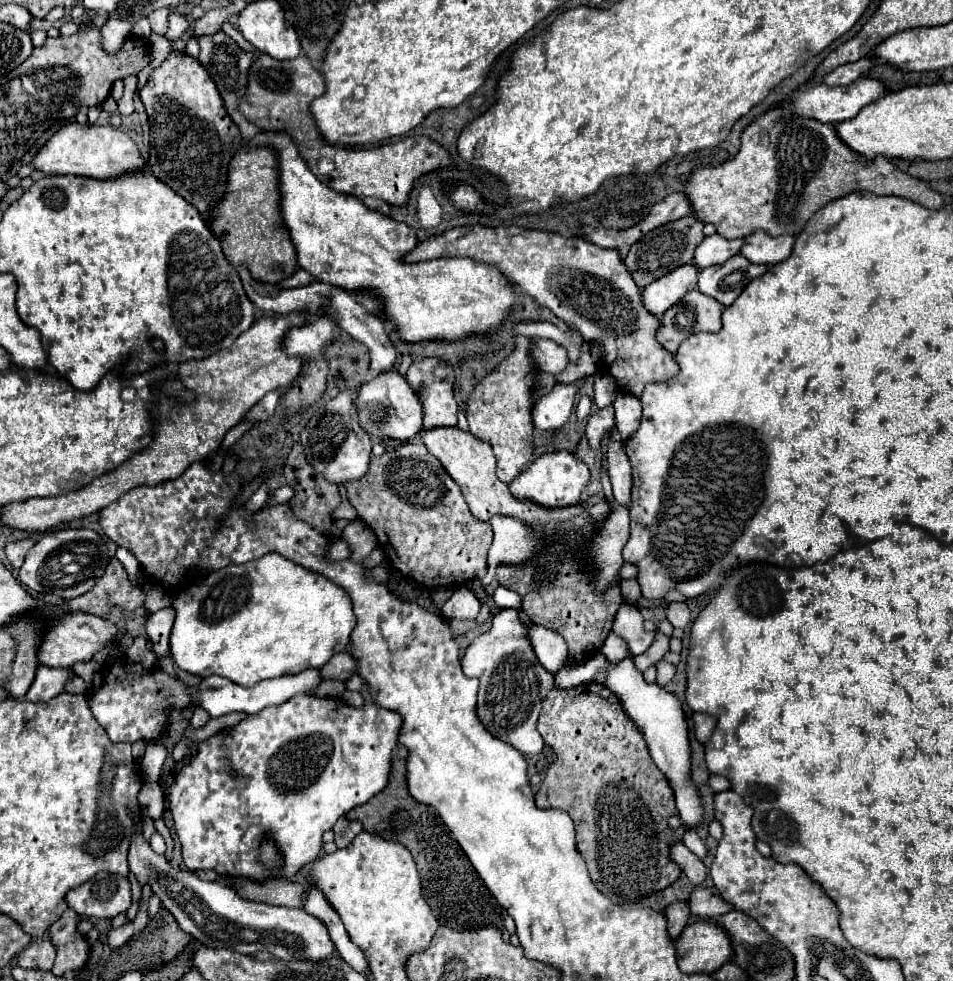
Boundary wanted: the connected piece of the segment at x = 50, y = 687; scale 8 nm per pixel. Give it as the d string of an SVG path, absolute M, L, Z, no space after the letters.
M41 665L25 699L31 703L43 703L47 699L57 697L61 691L65 691L65 685L69 683L71 675L71 669L51 669Z

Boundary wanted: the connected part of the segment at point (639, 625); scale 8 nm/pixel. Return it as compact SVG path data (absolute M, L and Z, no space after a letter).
M621 603L621 607L617 609L611 631L615 635L619 635L621 639L625 639L633 657L643 653L653 643L653 637L655 637L653 633L645 633L643 617L641 617L639 609L631 603Z

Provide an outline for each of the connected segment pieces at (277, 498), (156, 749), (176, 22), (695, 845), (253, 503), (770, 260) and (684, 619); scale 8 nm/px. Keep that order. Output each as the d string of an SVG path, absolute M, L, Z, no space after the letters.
M283 485L283 487L275 489L275 491L273 491L269 497L271 497L271 501L267 501L267 503L271 503L271 505L285 503L285 501L289 501L289 499L293 497L293 489L291 489L291 487L287 487L287 485Z
M159 741L147 743L147 751L141 759L141 775L145 781L151 781L151 783L159 781L159 773L161 773L165 757L167 757L167 751Z
M170 12L168 22L166 37L171 41L177 40L189 28L185 16L178 13Z
M687 831L685 837L683 837L683 843L685 843L685 845L687 845L699 859L705 859L705 847L703 847L703 843L699 841L699 837L697 837L695 831Z
M262 484L260 488L255 491L250 499L244 504L244 508L248 509L249 511L258 510L265 504L268 494L269 491L267 490L267 485Z
M757 231L745 239L745 245L741 247L741 255L747 257L751 263L775 265L791 255L793 241L795 241L793 235L769 237L763 231Z
M669 603L665 611L667 611L667 619L671 621L673 627L681 627L683 629L691 619L687 603Z

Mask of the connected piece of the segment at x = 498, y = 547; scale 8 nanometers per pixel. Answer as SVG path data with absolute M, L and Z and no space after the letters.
M493 517L493 545L489 549L489 573L483 579L483 583L491 583L495 579L495 569L501 563L519 565L529 561L539 545L541 537L533 529L529 529L523 521L511 519L511 517Z

